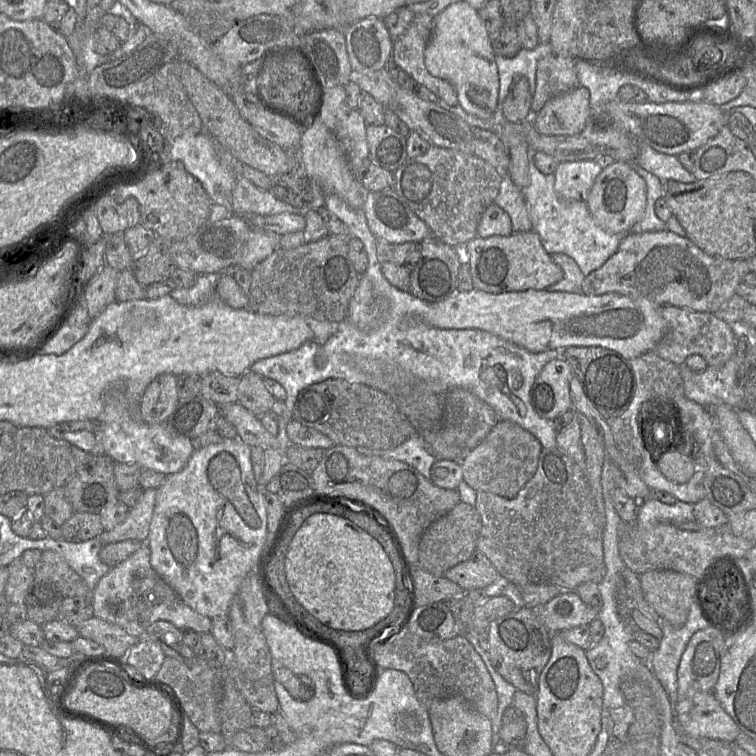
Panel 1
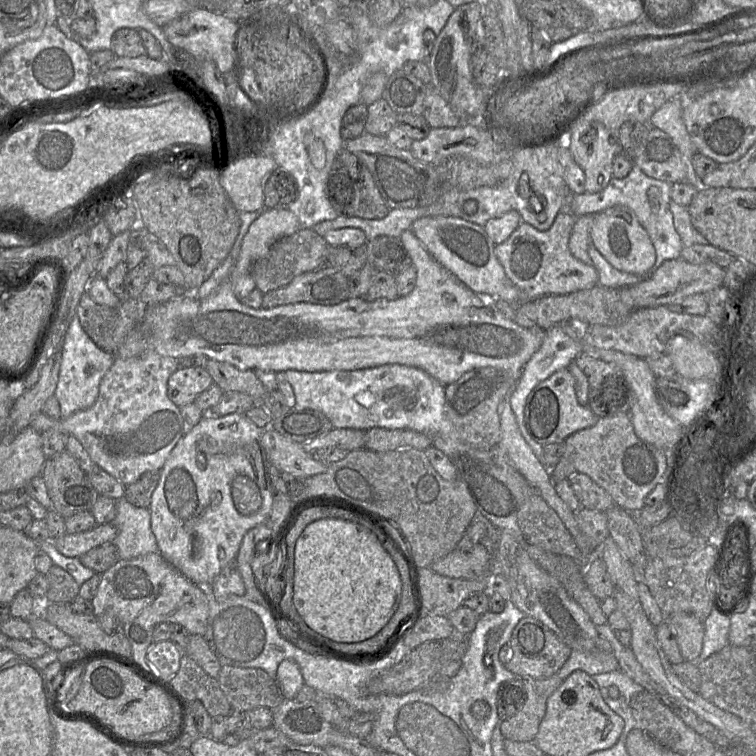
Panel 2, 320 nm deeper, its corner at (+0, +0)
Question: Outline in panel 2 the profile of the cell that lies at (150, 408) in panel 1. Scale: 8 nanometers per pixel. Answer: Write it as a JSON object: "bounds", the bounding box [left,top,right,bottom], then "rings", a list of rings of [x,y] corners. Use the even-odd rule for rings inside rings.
{"bounds":[167,367,214,407],"rings":[[[179,367],[167,383],[167,395],[178,407],[194,403],[196,397],[214,383],[205,368]]]}

